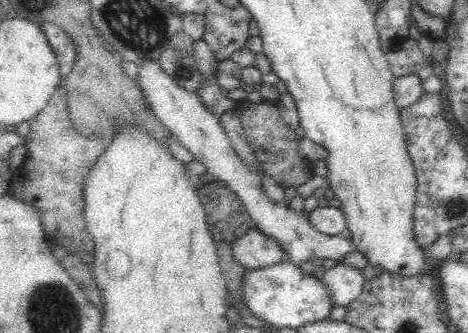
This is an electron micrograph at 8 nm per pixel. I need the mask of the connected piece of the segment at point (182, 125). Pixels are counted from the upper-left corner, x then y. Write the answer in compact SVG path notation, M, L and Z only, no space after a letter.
M159 58L143 59L137 65L136 85L140 87L139 91L144 93L146 102L157 119L192 153L193 159L206 167L208 173L228 184L228 188L238 194L246 210L250 212L255 227L276 238L287 254L290 254L292 263L301 265L312 256L318 256L327 263L342 261L348 253L357 251L356 243L353 243L352 239L345 239L342 234L326 235L312 226L309 220L303 217L302 211L272 203L261 190L259 176L235 154L217 116L202 106L194 91L183 88L172 79L172 76L166 74L166 70L160 66Z

